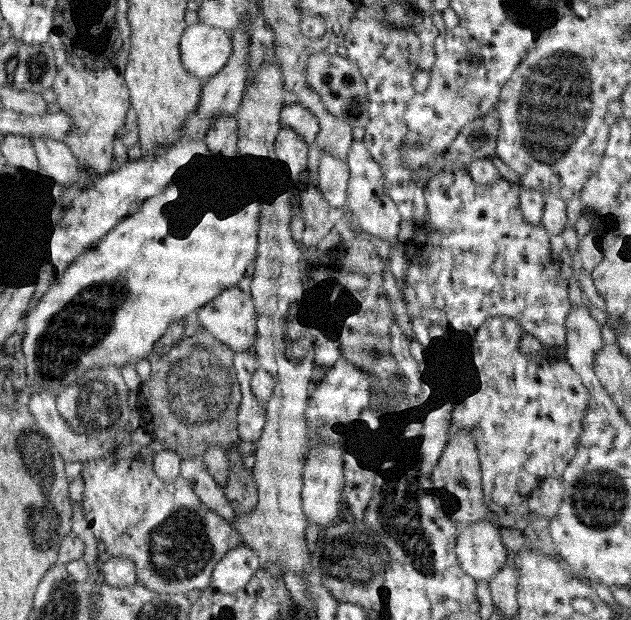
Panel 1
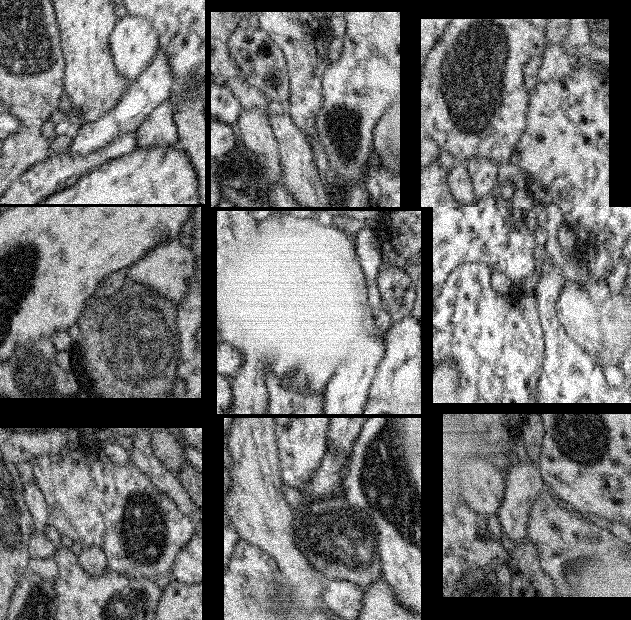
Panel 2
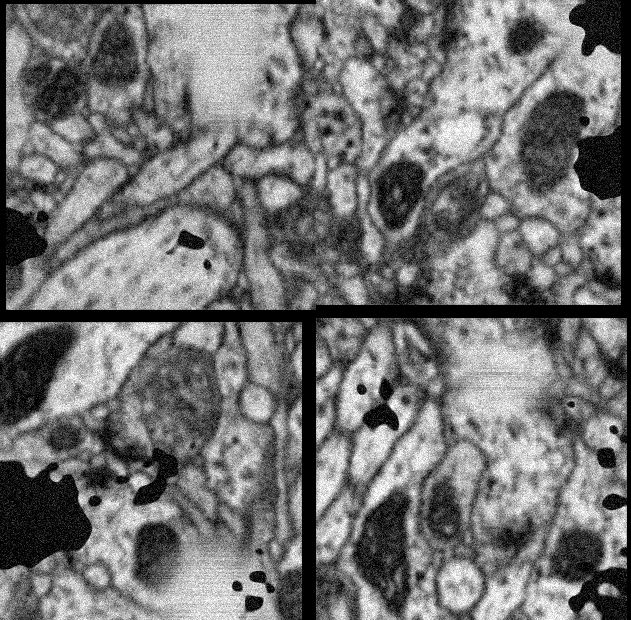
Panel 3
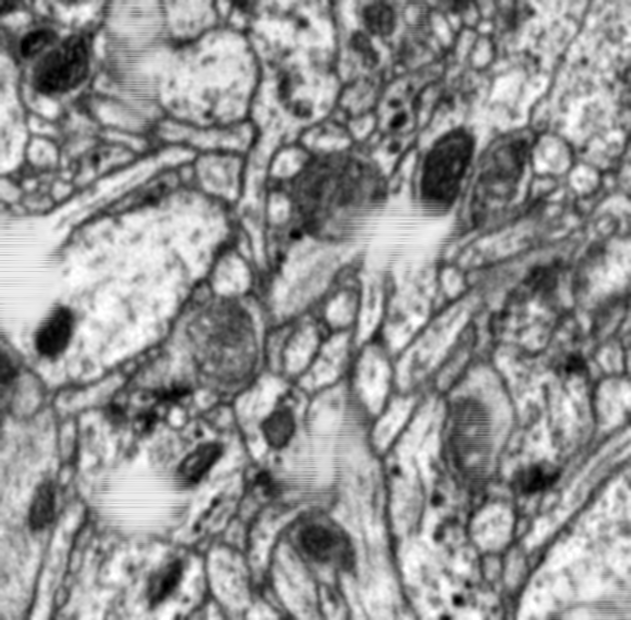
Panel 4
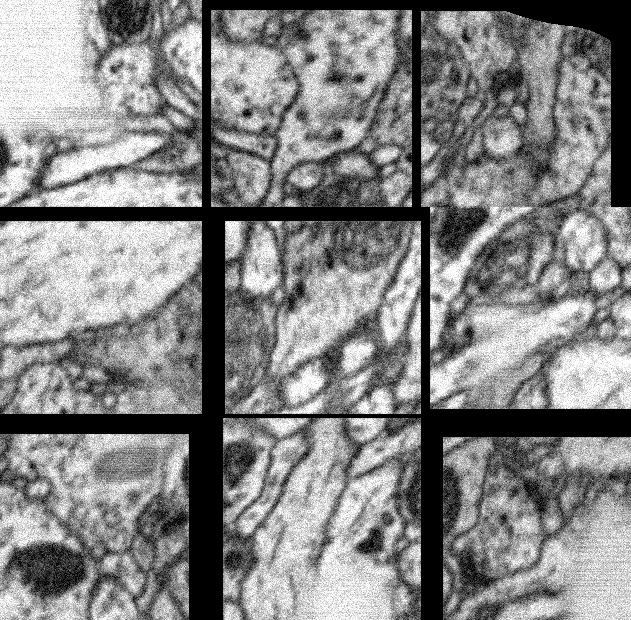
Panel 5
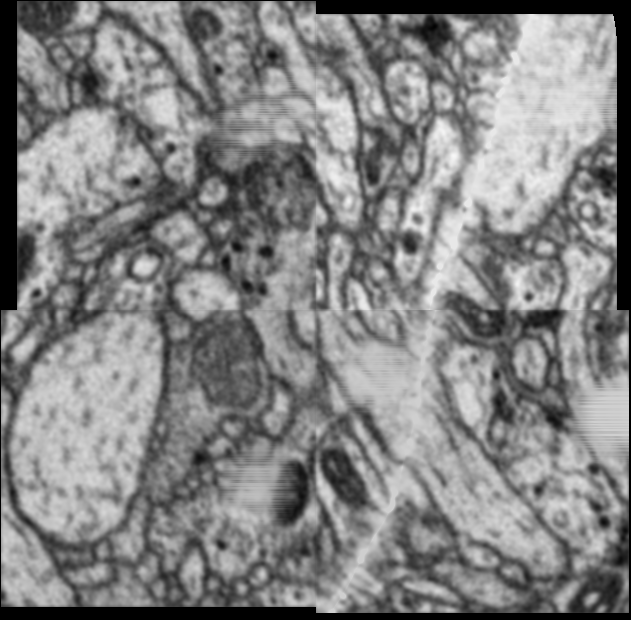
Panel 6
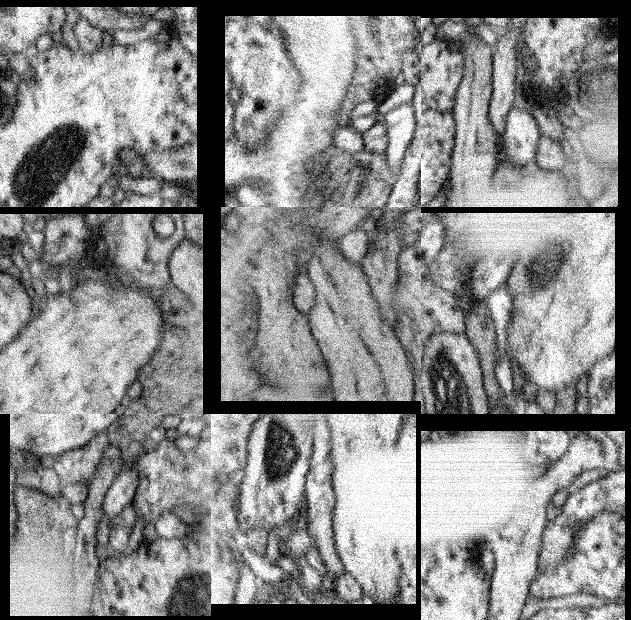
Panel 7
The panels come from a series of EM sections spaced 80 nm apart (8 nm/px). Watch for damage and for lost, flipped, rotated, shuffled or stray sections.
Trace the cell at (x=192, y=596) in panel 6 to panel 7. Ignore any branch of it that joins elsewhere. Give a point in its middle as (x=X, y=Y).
(x=123, y=490)

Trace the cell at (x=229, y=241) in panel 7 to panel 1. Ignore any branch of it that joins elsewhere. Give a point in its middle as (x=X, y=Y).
(x=231, y=318)

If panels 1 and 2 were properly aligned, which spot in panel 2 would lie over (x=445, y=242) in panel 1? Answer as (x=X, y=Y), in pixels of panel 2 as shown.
(x=408, y=215)

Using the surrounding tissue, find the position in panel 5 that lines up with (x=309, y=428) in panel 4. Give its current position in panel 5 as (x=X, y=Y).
(x=272, y=458)

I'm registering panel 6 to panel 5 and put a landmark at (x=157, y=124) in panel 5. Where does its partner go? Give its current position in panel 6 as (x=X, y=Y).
(x=58, y=287)

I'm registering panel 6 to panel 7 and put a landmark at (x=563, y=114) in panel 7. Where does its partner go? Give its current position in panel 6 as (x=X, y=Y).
(x=441, y=40)

